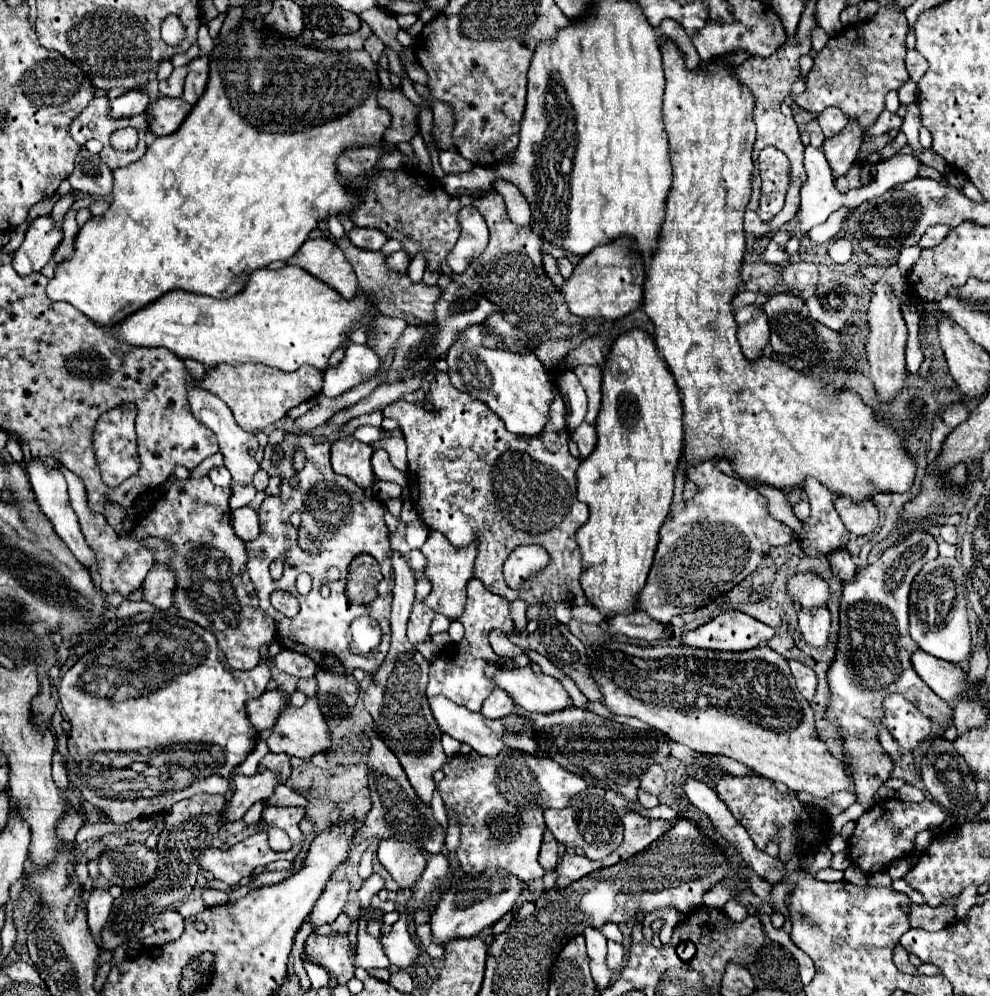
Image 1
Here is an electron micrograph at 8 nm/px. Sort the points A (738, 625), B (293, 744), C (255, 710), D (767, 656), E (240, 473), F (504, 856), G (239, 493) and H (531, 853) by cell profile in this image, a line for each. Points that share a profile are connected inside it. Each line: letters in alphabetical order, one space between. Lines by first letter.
A
B
C
D
E
F H
G

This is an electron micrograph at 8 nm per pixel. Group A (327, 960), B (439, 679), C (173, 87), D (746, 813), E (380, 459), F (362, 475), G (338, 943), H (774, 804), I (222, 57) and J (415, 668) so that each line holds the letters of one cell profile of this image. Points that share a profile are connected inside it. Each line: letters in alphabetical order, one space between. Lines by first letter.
A G
B
C
D H
E
F
I
J

